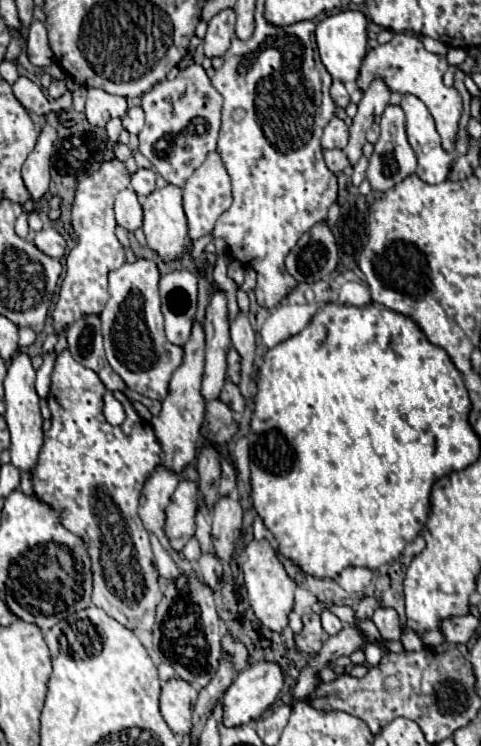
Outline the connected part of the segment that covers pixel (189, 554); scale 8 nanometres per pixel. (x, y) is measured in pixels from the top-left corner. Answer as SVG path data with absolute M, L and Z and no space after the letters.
M194 537L186 543L186 547L182 549L182 555L184 555L188 561L198 561L198 559L200 559L200 545L198 545L198 541L196 541Z

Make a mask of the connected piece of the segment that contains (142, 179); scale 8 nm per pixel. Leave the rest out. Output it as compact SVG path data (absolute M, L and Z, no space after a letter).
M138 169L132 177L132 189L138 195L150 195L156 189L156 175L150 169Z

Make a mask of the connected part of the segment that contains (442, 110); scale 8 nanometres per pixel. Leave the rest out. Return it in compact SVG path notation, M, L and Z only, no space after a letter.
M394 33L392 41L368 51L368 55L362 63L360 77L358 77L358 87L364 91L372 79L382 77L392 91L398 91L402 95L410 93L410 95L416 95L418 99L422 99L424 105L428 107L430 115L434 117L436 131L442 139L444 151L452 151L454 143L456 143L458 121L462 115L462 99L456 89L448 89L442 83L442 75L446 73L446 69L448 69L448 61L444 55L434 55L434 53L426 51L424 45L410 33Z

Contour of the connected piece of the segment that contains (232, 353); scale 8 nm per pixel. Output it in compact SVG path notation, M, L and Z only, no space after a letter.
M234 347L228 351L228 377L234 383L240 383L240 353Z

